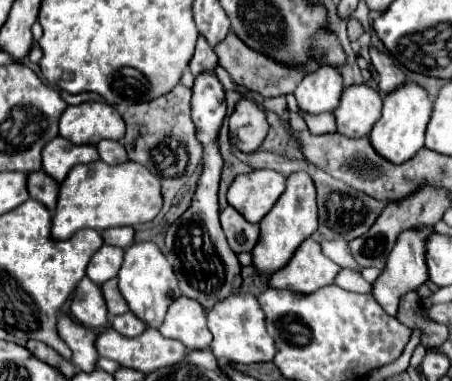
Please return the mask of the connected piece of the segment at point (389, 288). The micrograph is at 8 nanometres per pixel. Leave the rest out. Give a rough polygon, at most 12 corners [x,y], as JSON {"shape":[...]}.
{"shape":[[433,225],[403,231],[373,297],[393,317],[401,295],[429,279]]}

